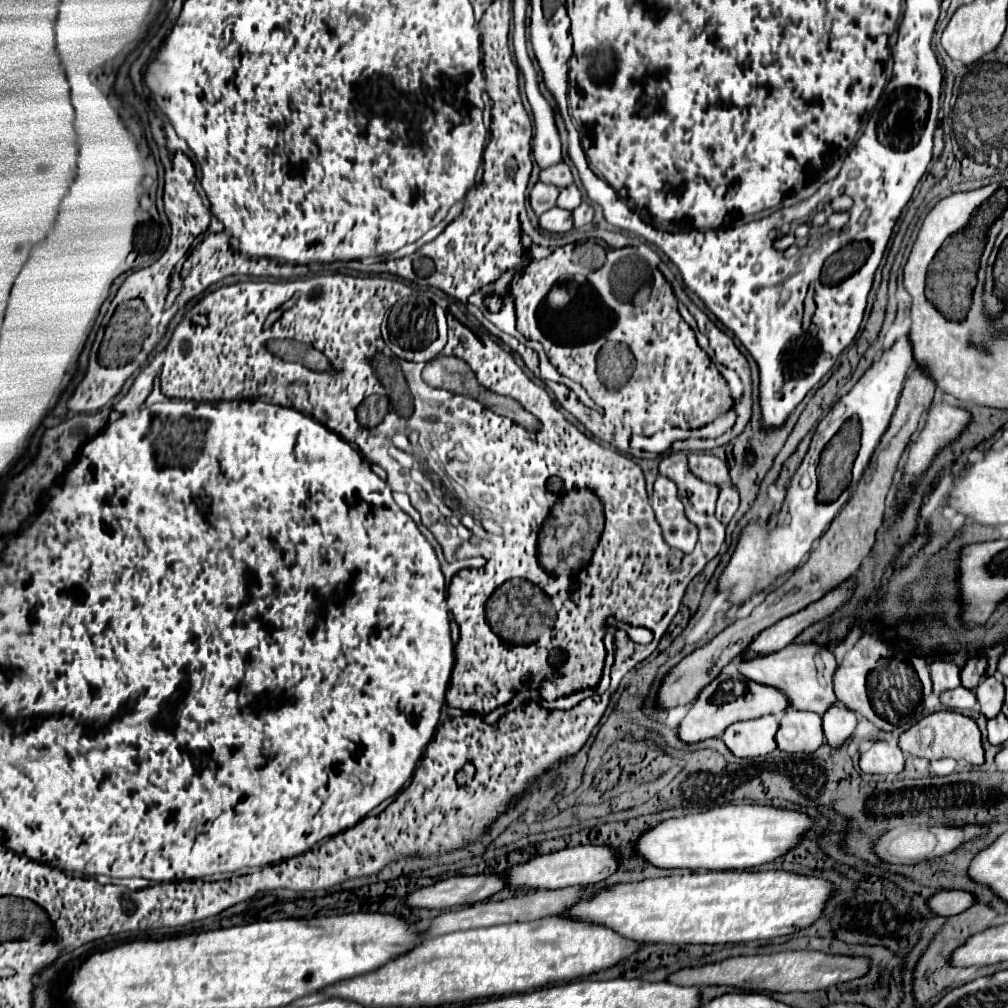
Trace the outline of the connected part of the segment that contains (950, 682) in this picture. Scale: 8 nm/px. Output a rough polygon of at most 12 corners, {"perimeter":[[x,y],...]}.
{"perimeter":[[941,657],[931,659],[935,693],[961,685],[959,667]]}

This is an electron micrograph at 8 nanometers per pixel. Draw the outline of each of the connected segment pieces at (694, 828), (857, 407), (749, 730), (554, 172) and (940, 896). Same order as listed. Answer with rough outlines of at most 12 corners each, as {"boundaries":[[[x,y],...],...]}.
{"boundaries":[[[755,803],[659,823],[637,849],[661,869],[755,869],[811,815]],[[911,339],[883,349],[825,419],[891,419]],[[765,715],[729,725],[723,741],[737,757],[777,747],[777,719]],[[563,161],[541,169],[539,179],[559,189],[573,183]],[[939,891],[929,907],[939,915],[957,915],[975,903],[967,891]]]}

